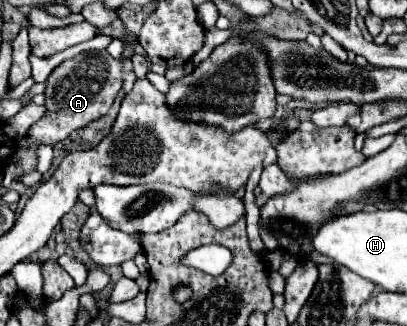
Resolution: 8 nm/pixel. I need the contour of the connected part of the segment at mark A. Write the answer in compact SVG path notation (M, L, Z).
M90 50L88 54L78 54L76 58L62 62L52 70L46 80L46 114L28 130L28 134L16 140L16 148L30 148L34 144L54 146L70 136L72 130L88 126L92 120L102 118L118 90L122 88L122 60L114 60L106 50Z

